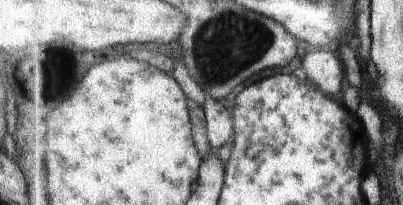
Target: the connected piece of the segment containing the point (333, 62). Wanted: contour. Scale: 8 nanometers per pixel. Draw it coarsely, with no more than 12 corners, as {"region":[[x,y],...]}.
{"region":[[317,49],[303,67],[323,93],[343,89],[346,65],[333,51]]}

